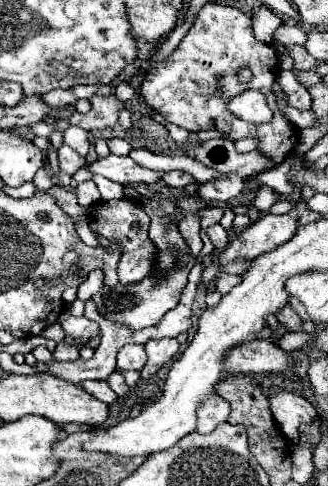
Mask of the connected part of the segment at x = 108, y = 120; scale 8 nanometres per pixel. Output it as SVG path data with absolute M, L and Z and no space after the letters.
M95 95L89 99L91 101L91 111L81 115L81 113L73 113L69 117L69 121L73 125L79 125L85 131L93 131L93 129L113 129L117 125L119 119L119 111L125 107L125 103L121 103L115 95L103 97L103 95Z

